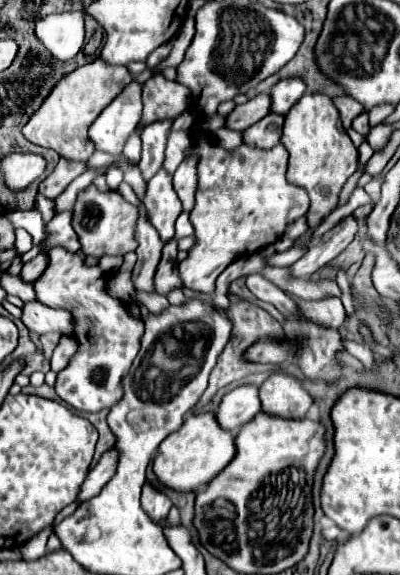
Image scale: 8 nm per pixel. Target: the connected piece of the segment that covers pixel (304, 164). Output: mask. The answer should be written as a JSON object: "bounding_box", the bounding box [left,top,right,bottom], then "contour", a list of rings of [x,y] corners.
{"bounding_box":[265,93,357,267],"contour":[[[305,93],[287,113],[285,117],[285,135],[281,137],[281,143],[289,151],[289,171],[287,179],[295,185],[301,185],[307,189],[311,207],[309,207],[309,231],[297,239],[297,245],[287,253],[273,253],[265,257],[265,263],[271,267],[289,267],[297,257],[305,253],[301,247],[309,241],[311,231],[323,221],[325,215],[333,211],[339,199],[339,191],[345,185],[345,181],[357,171],[357,149],[353,141],[349,139],[345,127],[341,125],[339,111],[333,105],[331,97],[321,93]]]}

